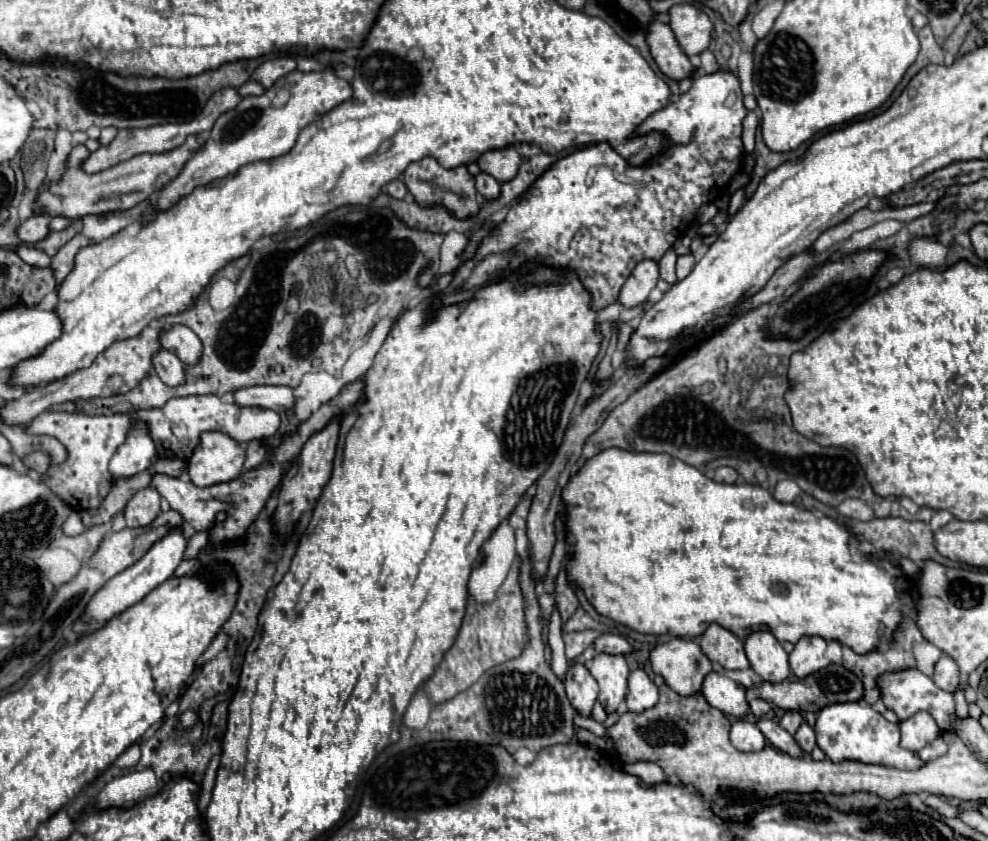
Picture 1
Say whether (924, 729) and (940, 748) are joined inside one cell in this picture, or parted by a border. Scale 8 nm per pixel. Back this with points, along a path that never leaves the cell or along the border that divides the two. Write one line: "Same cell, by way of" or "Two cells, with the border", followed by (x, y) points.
Two cells, with the border (918, 753), (924, 746), (926, 746), (926, 744), (933, 742), (936, 738), (938, 738), (938, 736), (941, 736), (942, 734)

